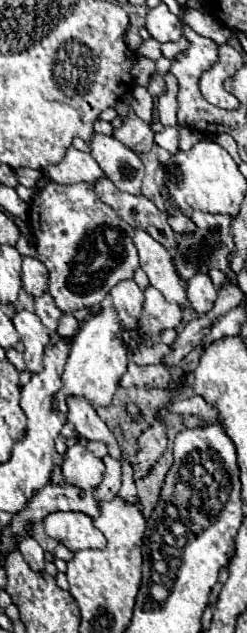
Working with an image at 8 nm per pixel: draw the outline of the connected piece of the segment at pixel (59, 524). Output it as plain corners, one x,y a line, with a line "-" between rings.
50,513
44,519
46,535
68,547
72,553
80,549
104,549
106,537
92,525
92,519
84,513

